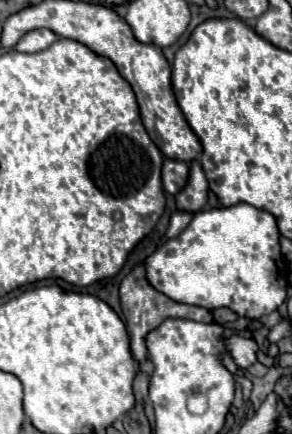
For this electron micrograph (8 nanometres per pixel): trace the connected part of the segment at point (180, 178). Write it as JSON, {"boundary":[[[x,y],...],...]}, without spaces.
{"boundary":[[[164,159],[164,167],[162,167],[162,183],[164,189],[172,195],[176,195],[188,181],[188,173],[190,173],[190,165],[184,161],[174,161],[174,159]]]}

